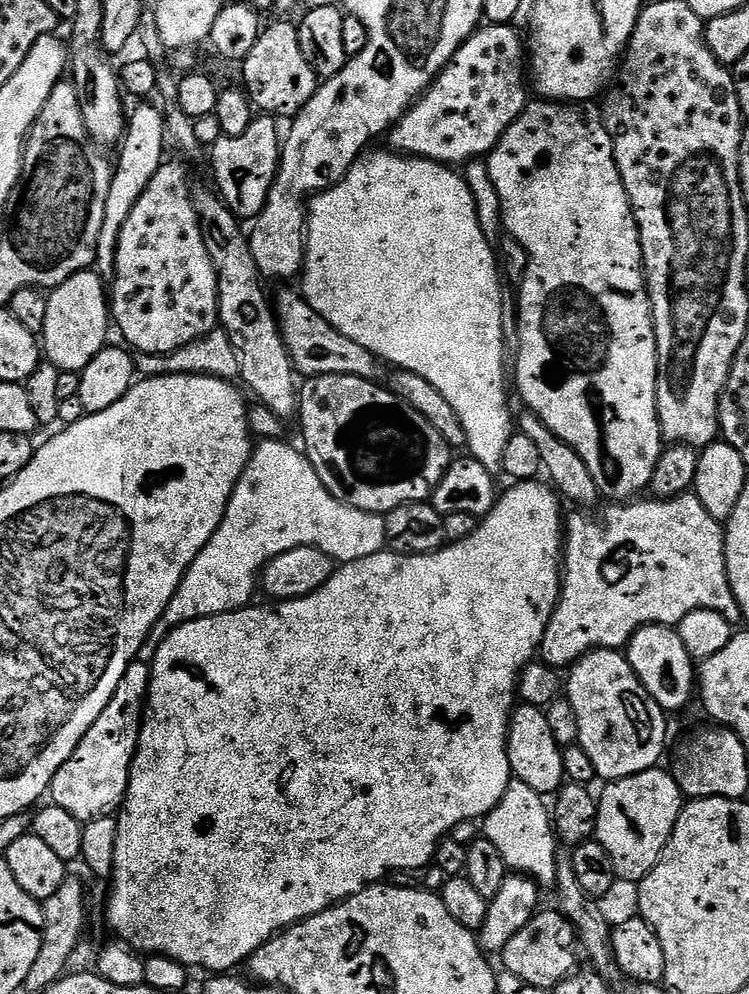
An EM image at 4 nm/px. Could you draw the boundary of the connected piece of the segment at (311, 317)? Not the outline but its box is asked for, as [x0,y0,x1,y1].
[274,291,382,382]

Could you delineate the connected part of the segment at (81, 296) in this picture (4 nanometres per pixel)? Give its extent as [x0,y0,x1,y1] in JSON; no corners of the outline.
[42,270,110,374]

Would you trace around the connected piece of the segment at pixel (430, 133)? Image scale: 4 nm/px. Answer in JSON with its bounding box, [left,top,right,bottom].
[387,24,530,166]

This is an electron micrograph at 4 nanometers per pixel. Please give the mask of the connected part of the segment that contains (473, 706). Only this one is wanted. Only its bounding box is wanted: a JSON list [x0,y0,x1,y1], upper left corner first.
[108,479,565,974]

